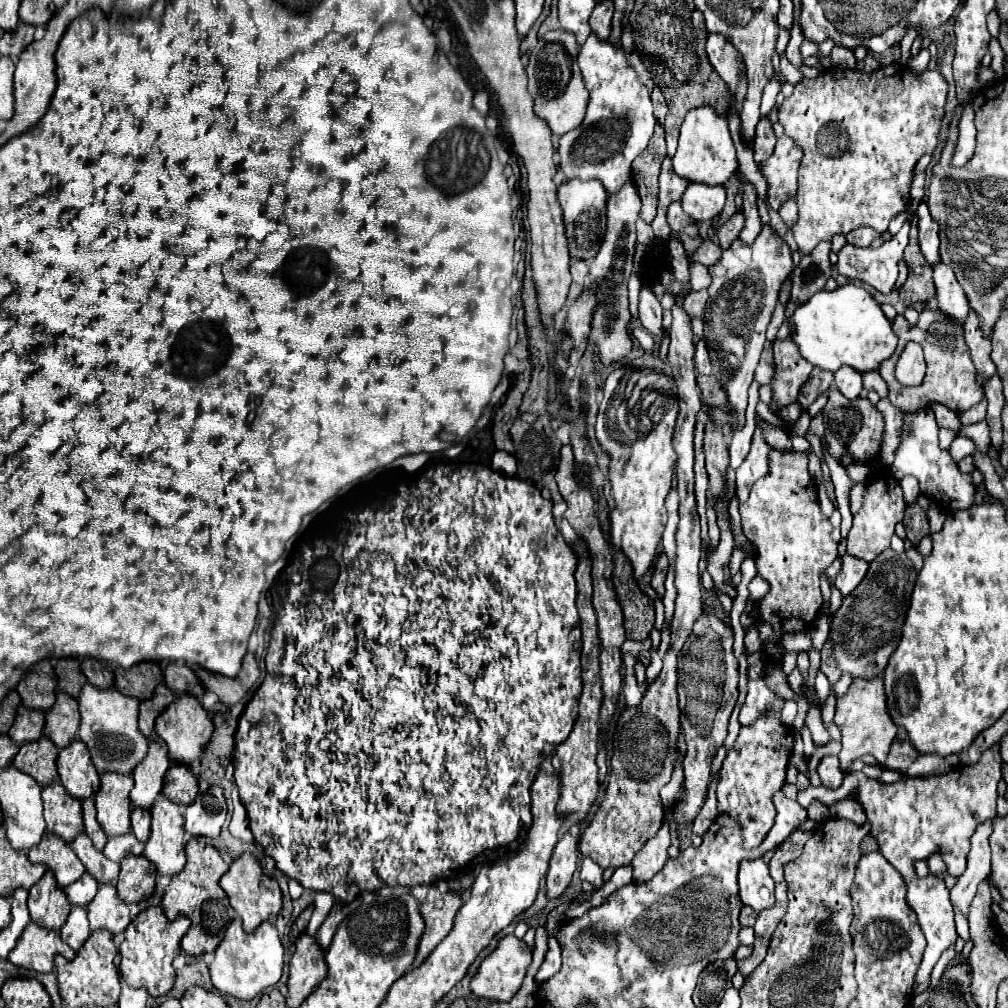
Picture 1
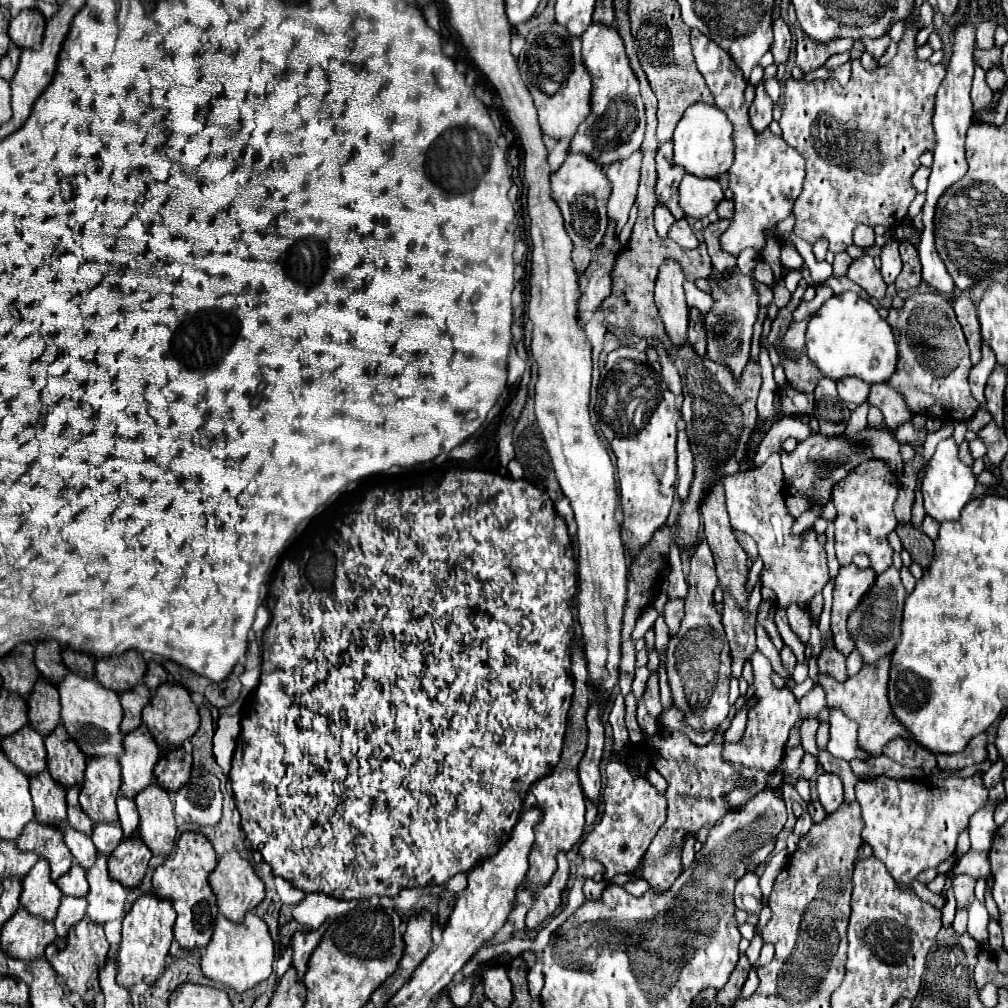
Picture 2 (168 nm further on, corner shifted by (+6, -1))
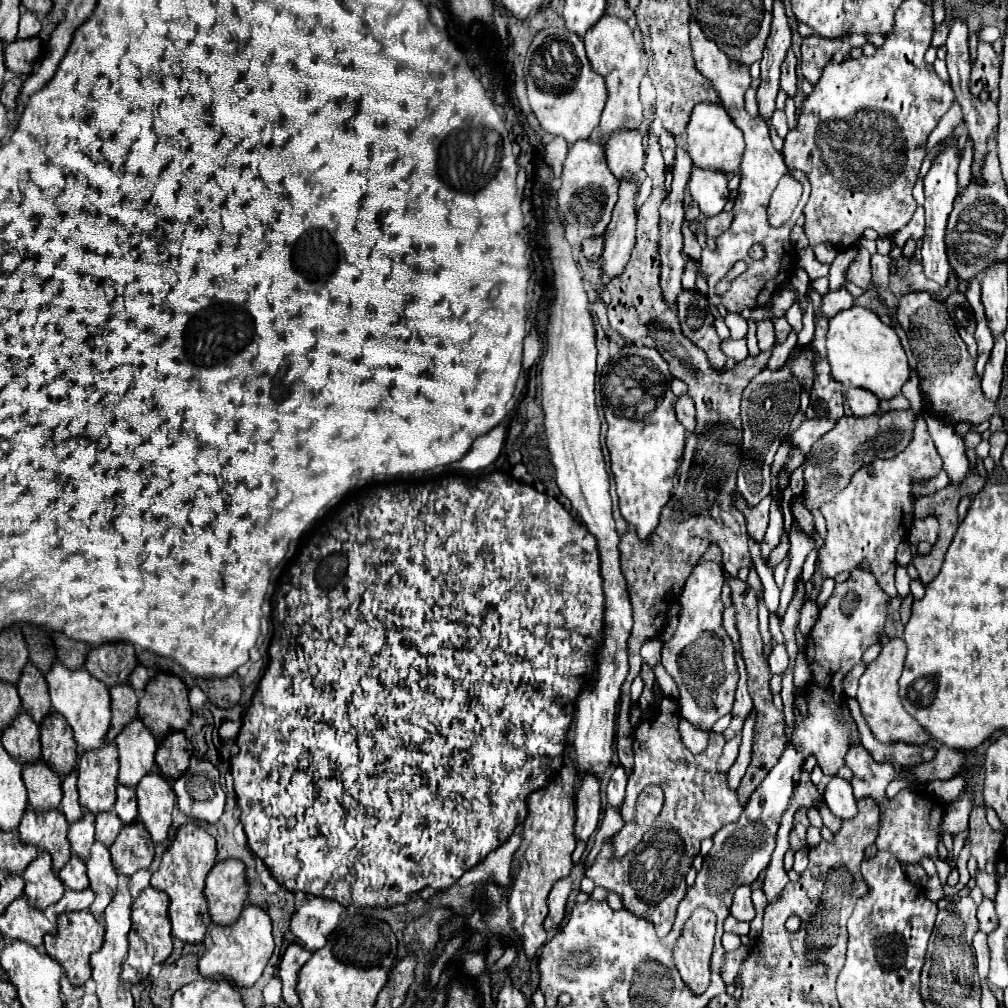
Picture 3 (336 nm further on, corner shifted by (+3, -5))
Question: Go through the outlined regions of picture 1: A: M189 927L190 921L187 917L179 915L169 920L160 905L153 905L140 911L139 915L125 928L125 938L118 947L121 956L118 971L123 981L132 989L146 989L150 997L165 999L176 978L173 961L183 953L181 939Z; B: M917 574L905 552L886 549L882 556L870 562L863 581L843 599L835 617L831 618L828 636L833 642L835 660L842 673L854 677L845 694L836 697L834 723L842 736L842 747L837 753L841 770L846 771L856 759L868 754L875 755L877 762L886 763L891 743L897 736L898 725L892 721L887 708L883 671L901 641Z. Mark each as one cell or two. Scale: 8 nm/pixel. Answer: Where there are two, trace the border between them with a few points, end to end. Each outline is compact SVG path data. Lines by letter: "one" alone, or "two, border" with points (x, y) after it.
A: one
B: two, border (882, 676), (868, 678), (854, 678)

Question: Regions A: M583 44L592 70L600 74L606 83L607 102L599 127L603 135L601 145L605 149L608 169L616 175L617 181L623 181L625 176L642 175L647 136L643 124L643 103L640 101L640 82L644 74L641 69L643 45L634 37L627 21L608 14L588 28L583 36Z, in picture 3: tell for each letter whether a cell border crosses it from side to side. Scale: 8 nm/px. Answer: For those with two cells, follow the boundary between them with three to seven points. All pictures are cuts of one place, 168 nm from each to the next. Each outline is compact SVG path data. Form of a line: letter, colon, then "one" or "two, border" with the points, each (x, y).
A: two, border (644, 130), (640, 127), (618, 129), (603, 144)

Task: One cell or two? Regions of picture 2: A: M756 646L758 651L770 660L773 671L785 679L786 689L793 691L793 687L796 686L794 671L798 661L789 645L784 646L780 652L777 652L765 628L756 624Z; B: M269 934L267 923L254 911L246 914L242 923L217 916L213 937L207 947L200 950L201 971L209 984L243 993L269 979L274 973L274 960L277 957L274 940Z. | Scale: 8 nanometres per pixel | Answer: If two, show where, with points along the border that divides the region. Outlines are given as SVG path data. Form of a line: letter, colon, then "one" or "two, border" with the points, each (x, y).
A: two, border (780, 652), (779, 659), (786, 674), (786, 681)
B: one

